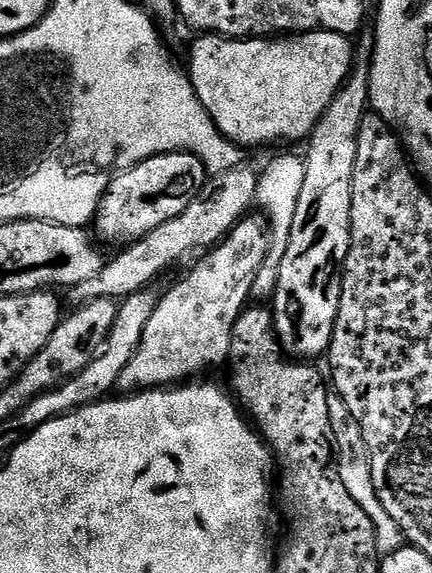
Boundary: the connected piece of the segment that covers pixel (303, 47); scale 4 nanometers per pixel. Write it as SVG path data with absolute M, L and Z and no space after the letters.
M303 32L300 34L289 34L284 38L258 38L255 40L230 40L216 34L201 34L196 37L193 49L189 52L189 64L187 63L187 75L193 82L193 88L197 91L199 102L207 110L207 114L215 122L215 126L230 142L248 146L248 144L273 144L276 140L301 140L312 133L313 128L317 125L321 116L331 106L335 94L345 84L345 79L349 77L349 72L353 68L353 57L355 55L354 45L350 37L340 36L334 32Z

